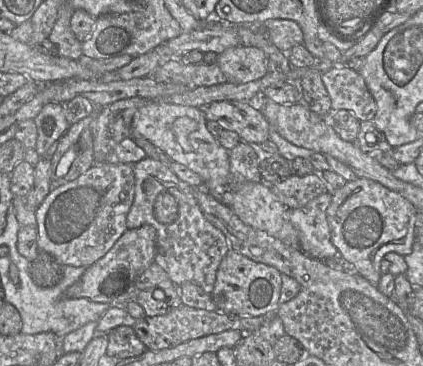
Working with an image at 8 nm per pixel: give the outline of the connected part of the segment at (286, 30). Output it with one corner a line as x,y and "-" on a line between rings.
266,20
262,23
260,30
276,48
284,53
288,53
296,45
303,44
302,30
293,20

